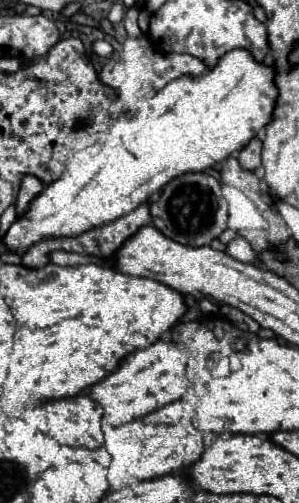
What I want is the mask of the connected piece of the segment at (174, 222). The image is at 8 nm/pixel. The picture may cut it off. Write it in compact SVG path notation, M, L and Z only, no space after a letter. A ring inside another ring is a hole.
M185 173L175 177L163 187L159 199L151 203L149 209L153 225L163 235L191 247L209 245L227 227L227 201L221 195L221 183L209 173Z

